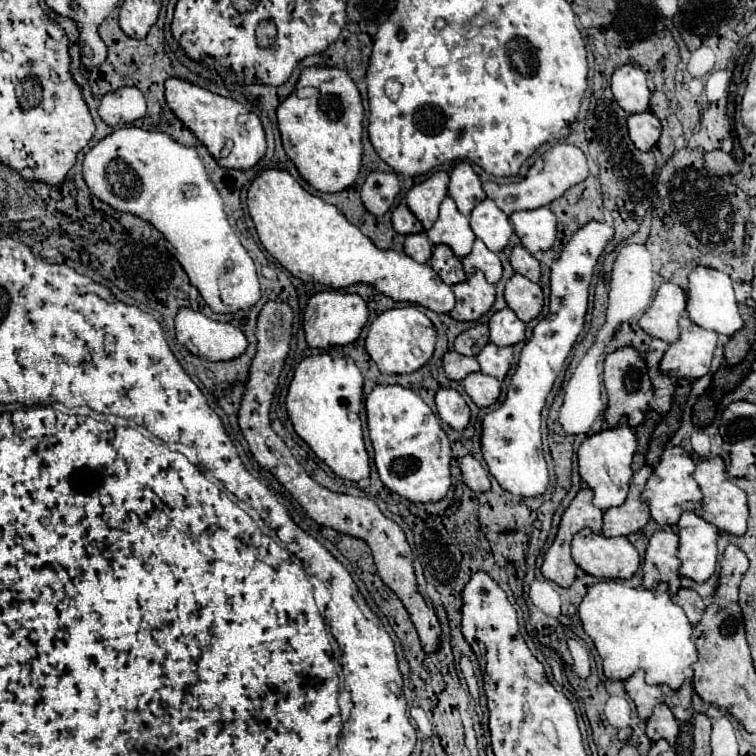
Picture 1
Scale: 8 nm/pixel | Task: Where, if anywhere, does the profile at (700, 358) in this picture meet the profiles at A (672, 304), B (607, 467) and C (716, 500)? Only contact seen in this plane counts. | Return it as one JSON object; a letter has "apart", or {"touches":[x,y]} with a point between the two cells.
{"A":{"touches":[678,329]},"B":"apart","C":"apart"}

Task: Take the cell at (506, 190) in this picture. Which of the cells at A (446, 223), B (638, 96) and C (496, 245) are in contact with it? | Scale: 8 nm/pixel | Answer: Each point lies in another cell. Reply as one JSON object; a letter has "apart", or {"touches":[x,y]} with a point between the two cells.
{"A":"apart","B":"apart","C":{"touches":[497,205]}}

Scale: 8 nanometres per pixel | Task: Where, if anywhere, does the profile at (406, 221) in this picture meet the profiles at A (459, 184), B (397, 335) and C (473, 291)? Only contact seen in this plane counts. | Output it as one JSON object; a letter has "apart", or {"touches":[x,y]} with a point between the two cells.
{"A":"apart","B":"apart","C":"apart"}

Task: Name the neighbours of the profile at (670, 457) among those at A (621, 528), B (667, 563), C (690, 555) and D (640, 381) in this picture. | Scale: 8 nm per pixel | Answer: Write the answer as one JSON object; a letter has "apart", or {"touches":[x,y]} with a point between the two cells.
{"A":{"touches":[643,491]},"B":{"touches":[667,529]},"C":{"touches":[679,519]},"D":"apart"}

